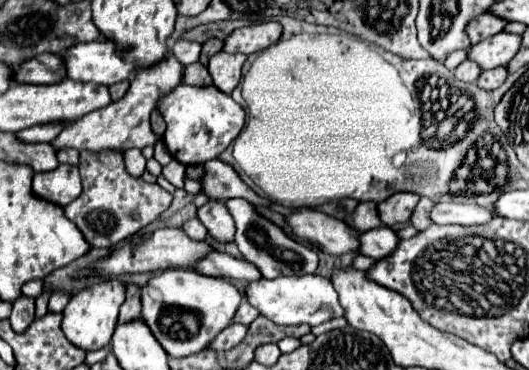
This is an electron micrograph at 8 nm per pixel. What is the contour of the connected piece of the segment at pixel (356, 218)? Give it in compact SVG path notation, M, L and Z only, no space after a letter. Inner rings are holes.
M365 201L365 203L359 203L357 209L347 215L343 219L345 223L349 223L349 227L357 229L357 231L369 231L369 229L375 229L381 225L381 219L377 215L377 205L373 201Z

